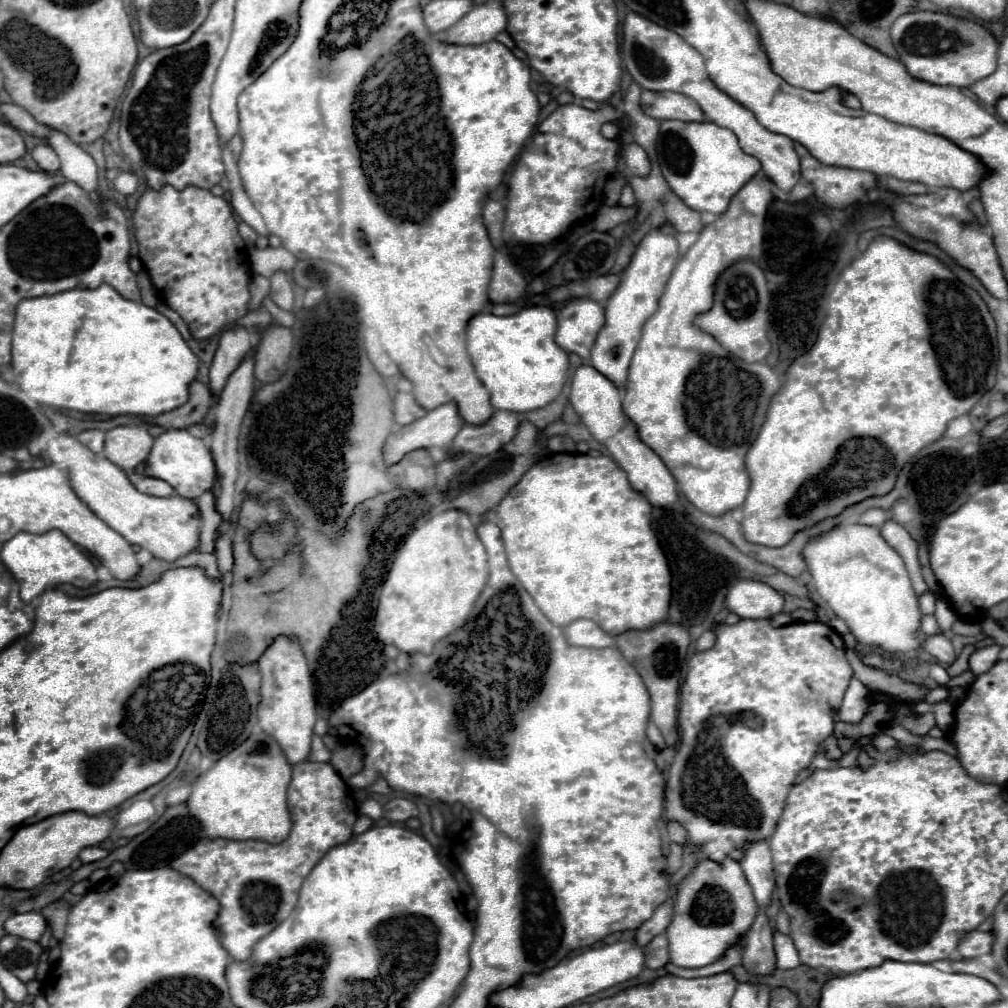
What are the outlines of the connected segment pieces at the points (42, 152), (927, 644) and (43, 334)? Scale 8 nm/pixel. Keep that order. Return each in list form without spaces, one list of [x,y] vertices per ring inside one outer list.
[[[39,145],[31,151],[33,159],[37,161],[37,165],[47,171],[47,173],[57,173],[59,171],[59,157],[53,153],[53,149],[49,145]]]
[[[923,635],[923,647],[941,663],[949,665],[955,661],[955,651],[947,635]]]
[[[99,285],[97,289],[69,289],[21,301],[15,313],[11,369],[21,391],[41,405],[111,417],[155,417],[187,401],[189,383],[197,377],[199,361],[165,315],[143,303],[123,299],[109,285]]]

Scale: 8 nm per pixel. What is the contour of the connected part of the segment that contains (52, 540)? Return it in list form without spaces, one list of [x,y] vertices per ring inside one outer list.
[[[49,531],[49,533],[43,533],[43,535],[17,533],[13,539],[3,543],[1,563],[17,579],[19,589],[21,589],[21,599],[25,603],[31,603],[49,585],[55,587],[55,585],[71,583],[79,589],[87,589],[87,587],[91,587],[99,581],[93,561],[79,547],[75,547],[61,531]]]

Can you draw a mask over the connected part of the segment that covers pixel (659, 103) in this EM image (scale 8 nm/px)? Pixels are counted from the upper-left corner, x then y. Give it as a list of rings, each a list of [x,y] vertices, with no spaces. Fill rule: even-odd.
[[[643,91],[641,109],[649,117],[661,119],[661,121],[663,119],[681,119],[681,121],[701,121],[703,119],[703,113],[693,99],[681,93],[673,93],[673,91],[663,91],[663,93]]]

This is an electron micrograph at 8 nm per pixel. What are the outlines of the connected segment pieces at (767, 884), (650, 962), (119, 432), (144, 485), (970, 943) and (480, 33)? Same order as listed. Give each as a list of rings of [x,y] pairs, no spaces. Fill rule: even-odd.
[[[761,839],[761,841],[747,841],[743,847],[743,857],[739,861],[745,879],[749,881],[755,901],[759,903],[761,909],[765,909],[769,905],[771,899],[771,891],[775,885],[775,871],[773,871],[773,863],[771,863],[771,849],[769,849],[769,841]]]
[[[665,935],[653,937],[653,941],[645,947],[645,965],[649,969],[661,969],[669,961],[667,953],[667,939]]]
[[[121,425],[107,431],[103,455],[117,467],[121,467],[125,473],[133,475],[135,465],[147,459],[151,445],[153,437],[147,433],[145,427]]]
[[[133,481],[133,485],[147,495],[153,497],[171,497],[173,495],[173,487],[165,481]]]
[[[971,931],[959,945],[959,953],[965,959],[981,957],[991,953],[993,949],[993,933],[983,933],[983,931]]]
[[[489,1],[475,5],[463,19],[441,35],[441,41],[447,45],[483,45],[493,41],[495,35],[505,29],[505,25],[507,17],[501,3]]]

